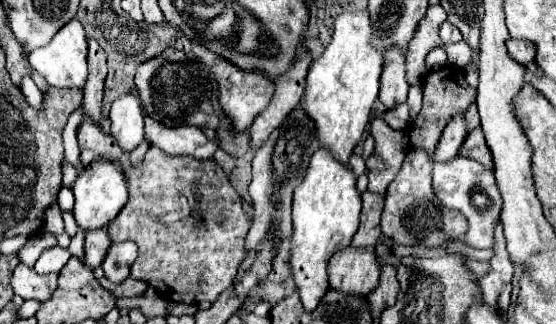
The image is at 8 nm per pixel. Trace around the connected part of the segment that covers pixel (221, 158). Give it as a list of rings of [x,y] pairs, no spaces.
[[[219,148],[219,150],[215,150],[215,152],[217,152],[217,154],[213,156],[213,160],[215,160],[221,168],[225,168],[225,172],[229,174],[229,172],[235,168],[235,162],[231,160],[231,156],[229,156],[225,150],[221,150],[221,148]]]

